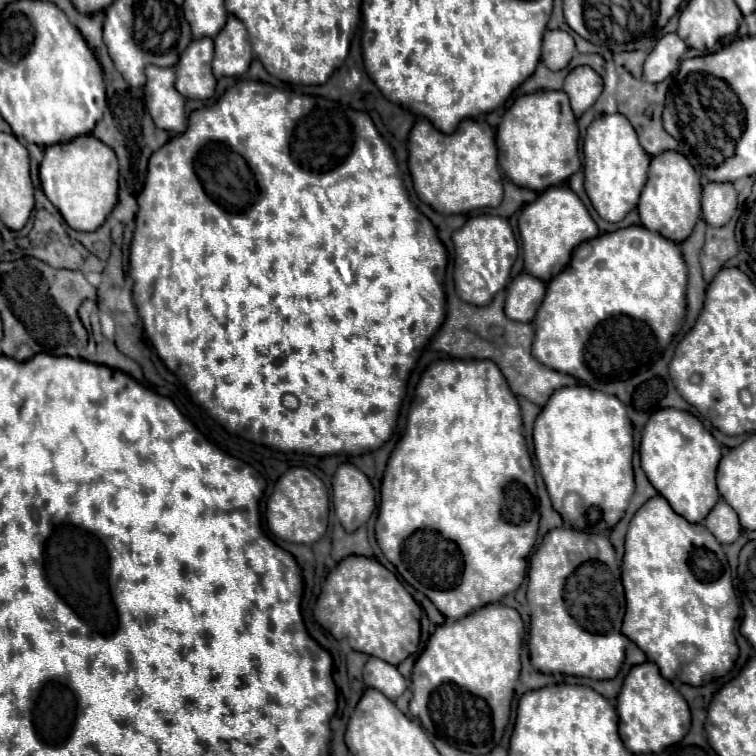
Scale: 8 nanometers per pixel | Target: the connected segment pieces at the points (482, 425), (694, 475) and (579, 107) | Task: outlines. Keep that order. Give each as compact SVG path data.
M438 360L434 362L424 376L420 378L416 386L416 400L414 406L408 414L408 424L406 424L406 434L398 442L396 450L390 454L384 478L382 478L382 488L380 488L380 512L376 520L376 540L384 556L396 566L398 574L418 592L426 594L430 602L446 616L446 618L464 618L472 614L474 610L500 602L506 594L512 594L520 588L526 568L528 568L528 554L536 542L538 534L538 498L536 498L536 482L534 482L534 468L532 468L532 458L528 454L528 446L522 434L522 416L520 416L520 406L516 396L510 392L508 382L504 380L502 372L492 360Z
M666 408L650 416L642 430L640 462L652 486L670 502L676 514L688 522L702 522L718 502L716 468L720 462L720 444L690 412Z
M578 66L566 76L564 92L570 98L574 114L580 118L602 94L602 78L590 66Z

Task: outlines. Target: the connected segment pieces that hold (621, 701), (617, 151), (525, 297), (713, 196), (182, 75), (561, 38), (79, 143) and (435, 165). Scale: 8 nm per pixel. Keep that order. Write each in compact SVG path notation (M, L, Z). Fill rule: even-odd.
M652 662L638 664L630 670L618 694L620 738L632 754L660 754L668 746L678 744L690 730L690 710L682 694L662 678Z
M622 114L598 116L584 138L584 188L586 194L606 222L620 222L630 210L636 208L640 192L648 178L650 154L638 142L636 130Z
M528 272L518 274L506 288L506 316L518 322L532 322L544 300L546 284Z
M708 182L702 192L702 216L710 226L724 226L736 210L738 194L732 184Z
M212 38L192 40L174 66L176 90L184 98L208 100L216 92L216 78L212 74Z
M548 30L544 34L544 44L542 44L542 62L558 72L558 70L564 70L572 56L576 52L576 46L574 46L574 38L564 32L564 30Z
M92 134L78 136L68 144L48 146L40 164L40 180L44 194L60 210L68 226L80 232L98 230L118 200L116 154Z
M428 120L416 122L408 138L408 168L422 202L440 214L466 214L502 202L502 178L492 128L482 120L462 120L454 134L444 134Z

